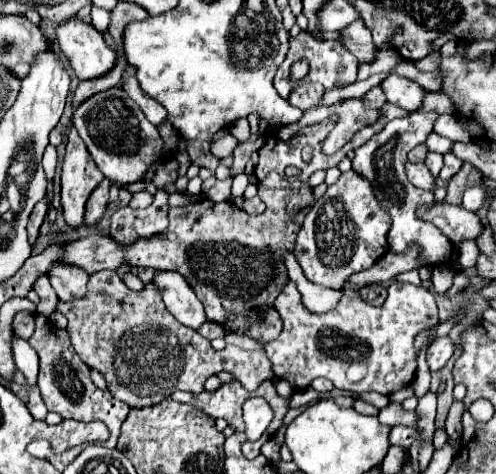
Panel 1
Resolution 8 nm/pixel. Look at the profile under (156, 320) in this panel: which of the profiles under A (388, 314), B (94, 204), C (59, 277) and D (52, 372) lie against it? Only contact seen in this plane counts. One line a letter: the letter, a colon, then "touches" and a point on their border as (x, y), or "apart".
A: touches (269, 363)
B: apart
C: touches (78, 297)
D: touches (75, 350)

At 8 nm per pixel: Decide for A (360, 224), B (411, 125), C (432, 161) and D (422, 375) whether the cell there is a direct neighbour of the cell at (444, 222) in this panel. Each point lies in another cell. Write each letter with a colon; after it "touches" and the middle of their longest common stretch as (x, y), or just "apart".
A: apart
B: touches (433, 224)
C: apart
D: apart

